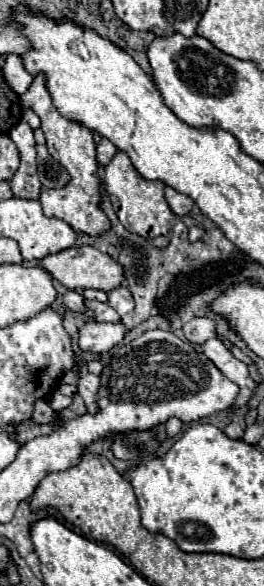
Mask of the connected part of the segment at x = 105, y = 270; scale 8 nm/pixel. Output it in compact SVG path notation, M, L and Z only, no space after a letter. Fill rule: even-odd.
M71 246L67 250L61 250L57 254L45 256L37 262L41 268L45 268L55 280L59 280L69 290L83 290L83 288L97 288L109 292L111 288L119 286L123 282L123 268L109 258L107 254L99 252L95 246Z

